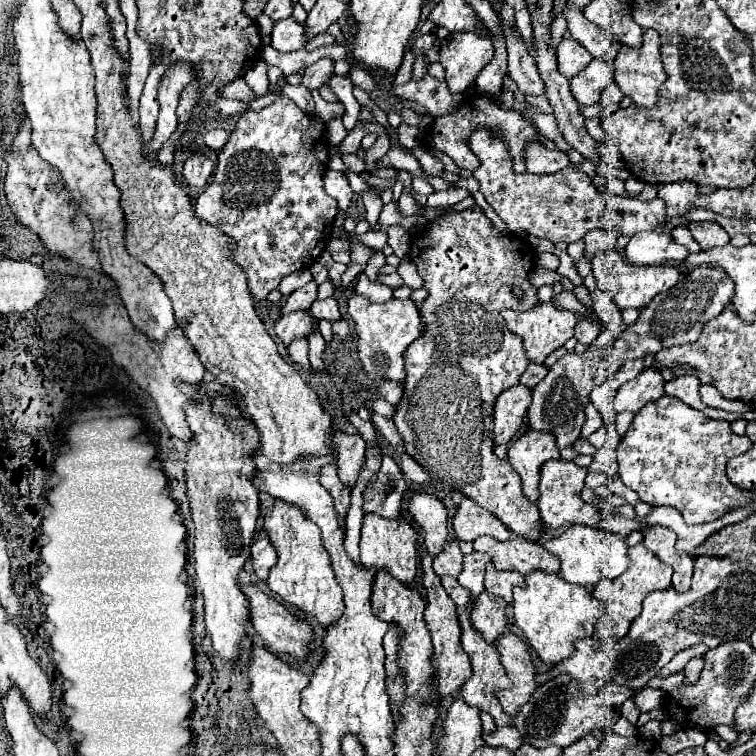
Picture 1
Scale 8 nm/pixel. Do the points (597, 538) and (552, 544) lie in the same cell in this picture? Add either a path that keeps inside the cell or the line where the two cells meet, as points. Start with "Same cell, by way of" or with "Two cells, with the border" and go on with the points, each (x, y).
Same cell, by way of (588, 550)

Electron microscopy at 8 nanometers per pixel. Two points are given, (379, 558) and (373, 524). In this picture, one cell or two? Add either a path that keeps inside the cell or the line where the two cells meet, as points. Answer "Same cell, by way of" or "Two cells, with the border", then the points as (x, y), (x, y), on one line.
Same cell, by way of (380, 553), (370, 529)

